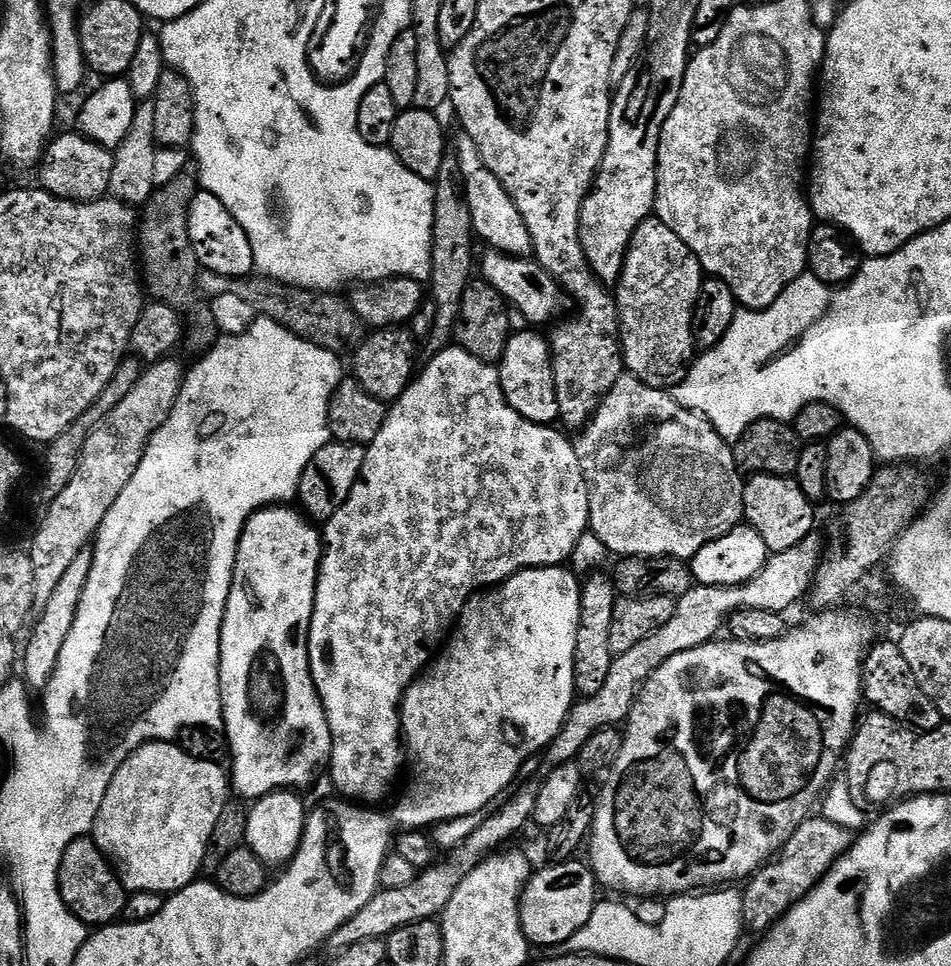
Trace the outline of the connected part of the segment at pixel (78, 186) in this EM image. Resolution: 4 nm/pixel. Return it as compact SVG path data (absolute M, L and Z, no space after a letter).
M72 130L65 136L57 135L44 151L44 159L38 165L40 172L39 187L46 192L53 192L63 200L99 200L110 192L110 178L114 170L114 156L109 149L95 144L79 131Z

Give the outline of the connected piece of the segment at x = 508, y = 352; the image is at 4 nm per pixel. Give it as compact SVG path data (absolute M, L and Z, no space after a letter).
M527 330L525 332L513 332L506 342L506 350L502 354L502 358L498 361L500 369L500 381L502 382L502 390L506 394L506 402L514 410L518 410L518 414L522 414L522 418L526 418L535 424L555 425L560 419L560 411L558 410L558 398L554 390L554 370L552 369L552 349L549 341L539 336L539 331Z

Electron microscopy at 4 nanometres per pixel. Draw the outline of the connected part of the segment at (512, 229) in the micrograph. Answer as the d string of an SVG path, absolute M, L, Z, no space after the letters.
M462 130L457 131L454 154L458 158L460 179L464 181L464 197L470 210L473 233L479 239L481 236L493 252L502 252L506 256L531 257L533 250L530 230L526 230L526 222L518 206L514 206L514 198L510 198L502 182L498 182L498 178L482 162L478 146L474 146L474 138Z

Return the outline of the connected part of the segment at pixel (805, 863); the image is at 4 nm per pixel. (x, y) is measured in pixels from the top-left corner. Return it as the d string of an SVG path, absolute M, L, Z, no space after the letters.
M804 820L802 826L794 830L794 834L780 849L775 859L765 864L747 881L748 889L744 888L742 892L745 925L749 929L752 927L757 934L767 932L834 867L836 861L851 848L853 839L853 833L849 829L829 820Z

